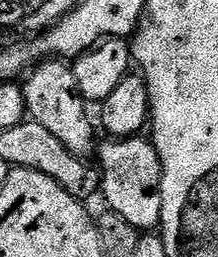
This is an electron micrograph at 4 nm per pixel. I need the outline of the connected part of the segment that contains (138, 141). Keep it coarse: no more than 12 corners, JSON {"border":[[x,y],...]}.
{"border":[[145,137],[99,147],[101,191],[127,225],[161,226],[161,158]]}

